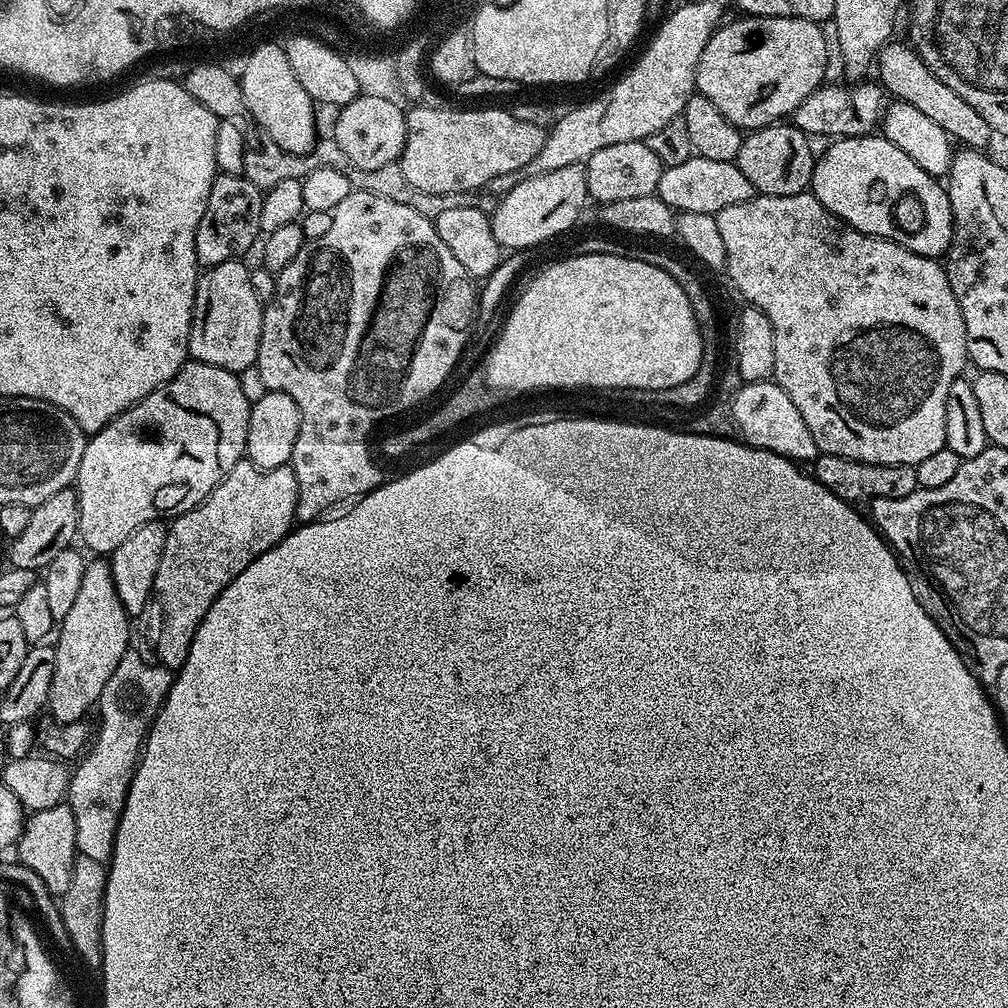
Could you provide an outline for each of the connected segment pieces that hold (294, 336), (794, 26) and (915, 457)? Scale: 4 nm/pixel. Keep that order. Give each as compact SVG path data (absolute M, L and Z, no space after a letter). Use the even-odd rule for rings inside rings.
M352 190L342 202L338 202L331 214L330 231L322 234L322 238L305 242L302 250L298 250L296 257L281 268L276 276L276 293L264 308L262 334L255 362L267 391L290 394L300 411L300 429L290 461L294 478L298 482L296 520L300 522L319 521L327 508L332 508L343 500L352 500L355 496L367 497L379 489L382 477L368 457L368 431L372 424L378 423L383 416L392 416L395 412L426 399L451 374L452 367L468 340L472 319L475 321L478 316L478 288L477 285L476 288L472 285L475 284L474 277L468 273L466 266L462 266L462 262L458 262L458 258L454 258L454 254L450 254L446 242L438 238L435 223L424 217L418 209L378 194Z
M750 16L739 19L734 21L733 24L725 23L717 28L713 32L712 37L706 42L706 46L702 50L702 58L696 67L695 91L699 95L710 98L710 102L714 102L714 106L718 106L718 110L722 110L722 114L726 114L726 118L735 128L755 130L765 128L767 124L775 124L791 117L795 113L796 108L802 106L802 102L806 102L806 98L810 98L810 94L814 94L814 90L825 83L824 71L826 70L827 62L826 38L824 37L823 27L814 20L778 18L777 16Z
M808 190L793 196L762 196L756 194L746 202L726 206L721 212L715 213L715 218L718 222L718 234L722 234L726 273L728 272L729 278L732 279L733 286L748 299L745 301L751 307L762 310L762 314L766 314L766 318L770 318L770 326L774 330L774 370L772 371L774 383L782 390L786 390L786 394L790 394L790 402L794 402L794 406L798 406L798 414L802 414L802 422L806 422L806 426L810 426L810 434L814 434L817 449L825 456L841 456L847 460L857 460L863 464L911 464L913 466L922 462L922 458L930 458L930 454L942 450L946 446L946 394L950 390L950 382L957 380L964 371L964 365L969 363L966 326L962 318L962 310L954 298L954 290L948 281L945 265L939 259L920 256L917 252L910 251L909 248L904 247L903 243L897 242L895 239L867 236L864 232L851 228L846 221L838 220L830 209L822 206L820 199Z

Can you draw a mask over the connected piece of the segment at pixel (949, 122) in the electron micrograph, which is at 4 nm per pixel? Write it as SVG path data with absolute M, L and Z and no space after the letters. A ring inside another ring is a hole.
M885 43L878 53L879 83L891 95L893 92L896 100L914 106L914 110L922 110L922 114L926 114L926 118L942 126L942 130L946 130L953 141L961 140L959 143L969 148L987 149L987 144L994 139L994 133L986 118L982 118L982 114L978 114L978 110L974 110L974 106L966 102L966 98L954 94L954 90L950 90L950 86L946 86L942 78L935 76L926 66L926 62L922 62L915 48L907 43L904 43L905 45L896 43Z

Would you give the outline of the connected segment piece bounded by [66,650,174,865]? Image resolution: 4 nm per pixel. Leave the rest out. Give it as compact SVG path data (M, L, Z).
M130 650L122 662L118 662L114 674L110 674L110 682L106 682L106 690L102 690L98 705L100 732L98 728L86 755L75 765L77 768L68 781L66 803L72 808L76 823L77 853L94 858L102 865L111 861L116 845L116 827L120 825L124 803L128 800L128 787L136 774L144 741L174 679L169 669L141 656L136 650Z

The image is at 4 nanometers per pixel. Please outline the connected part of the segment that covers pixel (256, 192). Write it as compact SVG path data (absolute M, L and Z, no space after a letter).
M241 174L239 176L217 175L212 181L210 198L202 214L202 222L196 227L196 262L205 269L218 266L227 260L239 260L252 248L256 236L261 235L262 191Z

